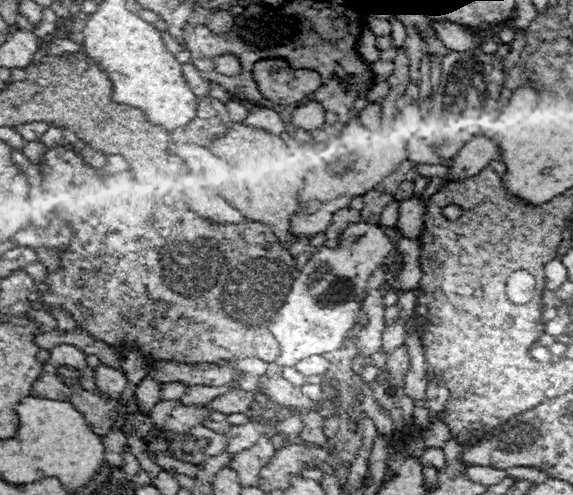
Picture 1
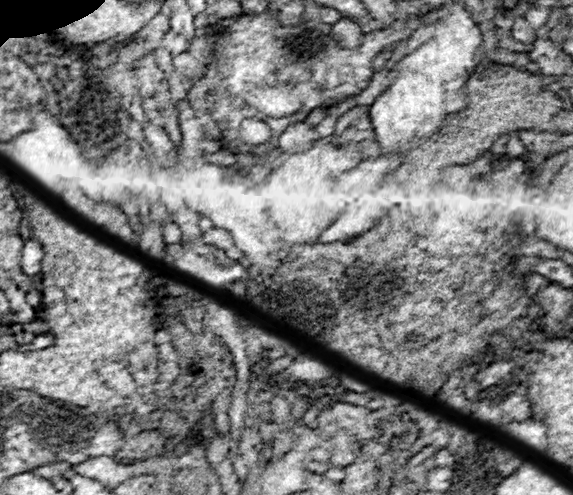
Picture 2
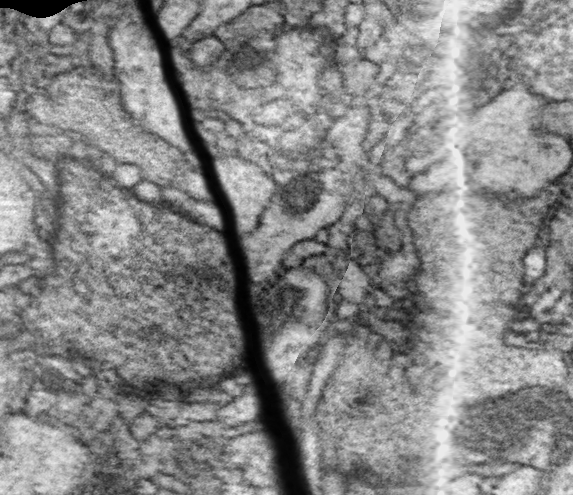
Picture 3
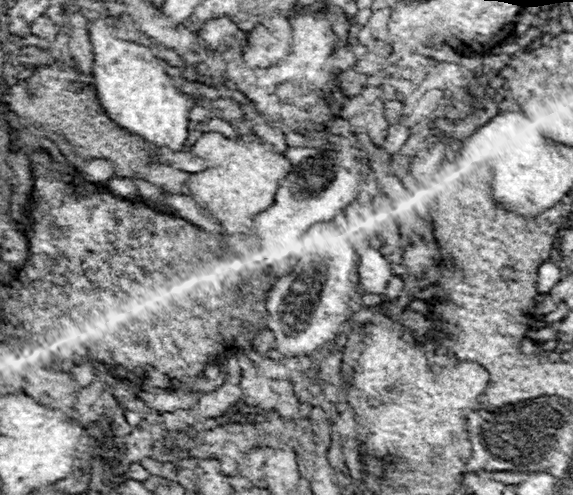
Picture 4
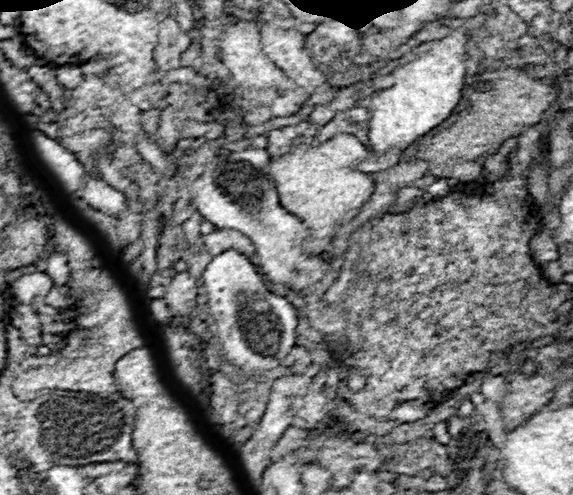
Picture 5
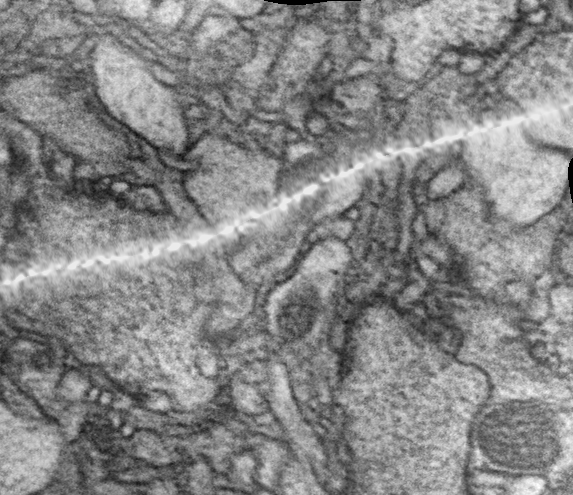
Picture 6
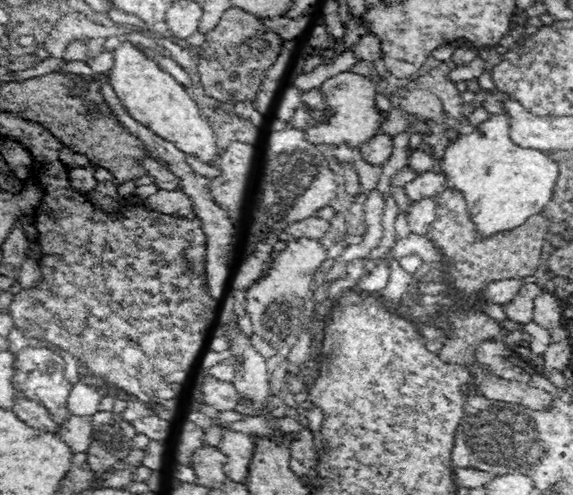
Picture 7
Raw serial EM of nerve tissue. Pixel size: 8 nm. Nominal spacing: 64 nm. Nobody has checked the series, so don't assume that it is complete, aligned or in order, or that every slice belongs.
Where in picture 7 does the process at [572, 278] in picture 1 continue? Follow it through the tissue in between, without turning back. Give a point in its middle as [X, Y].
[547, 313]

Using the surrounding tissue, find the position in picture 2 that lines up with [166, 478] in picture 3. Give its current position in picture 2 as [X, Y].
[428, 449]

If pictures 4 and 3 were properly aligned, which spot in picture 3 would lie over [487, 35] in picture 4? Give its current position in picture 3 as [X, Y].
[491, 15]

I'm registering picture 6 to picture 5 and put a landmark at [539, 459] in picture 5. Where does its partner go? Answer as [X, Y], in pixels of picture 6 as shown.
[33, 452]

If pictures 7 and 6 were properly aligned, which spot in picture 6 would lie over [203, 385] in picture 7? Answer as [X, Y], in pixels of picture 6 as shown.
[229, 389]

